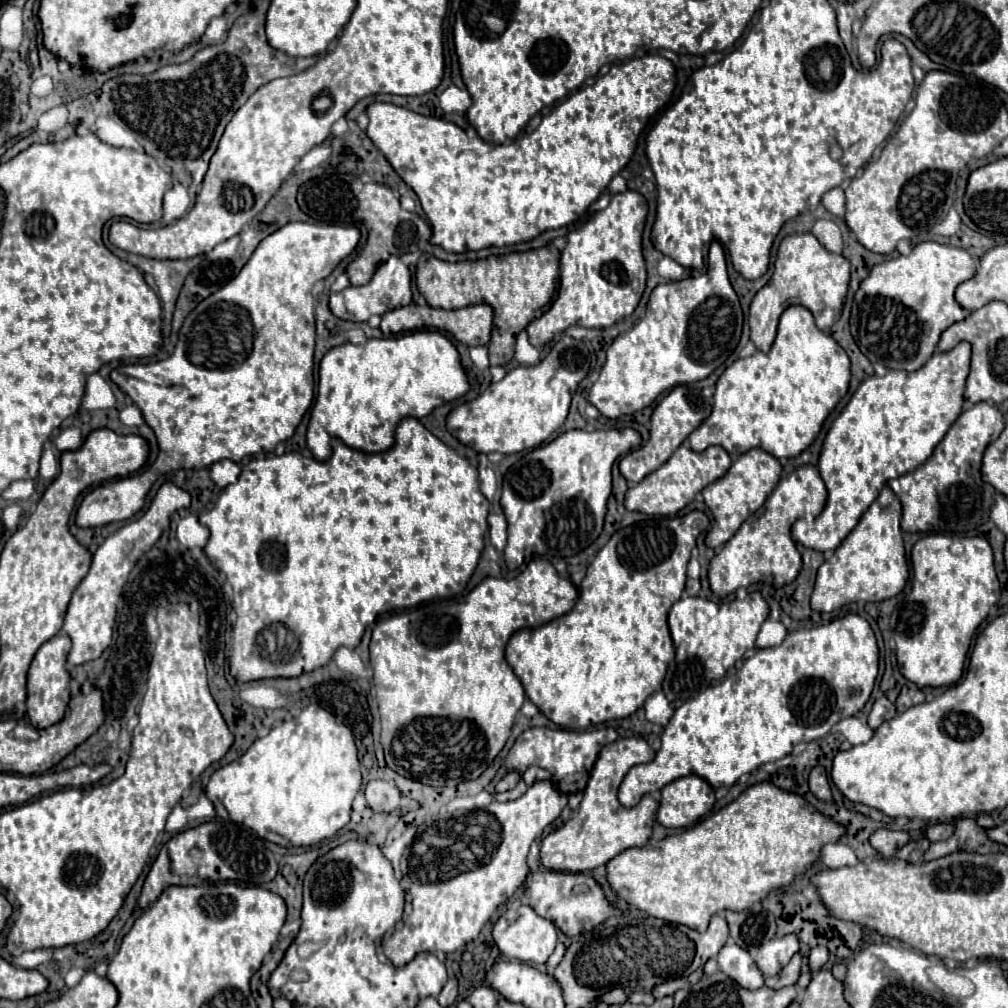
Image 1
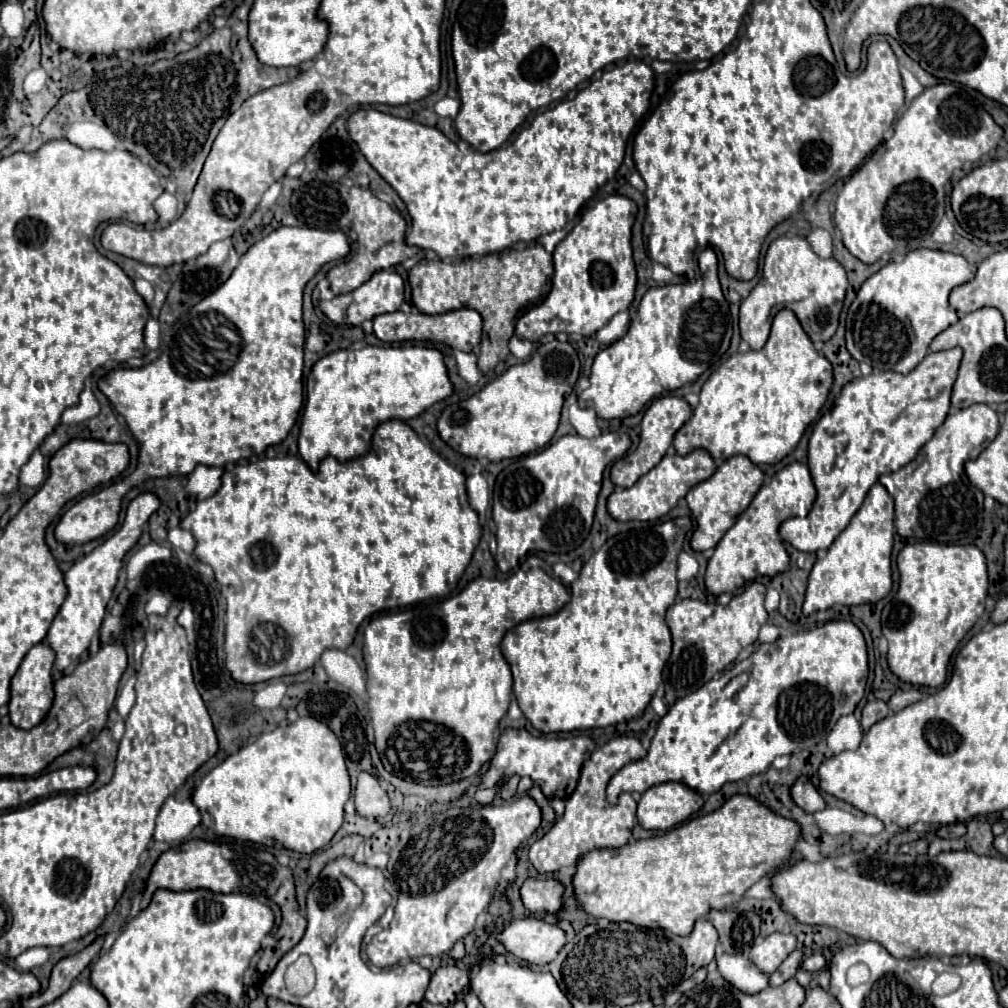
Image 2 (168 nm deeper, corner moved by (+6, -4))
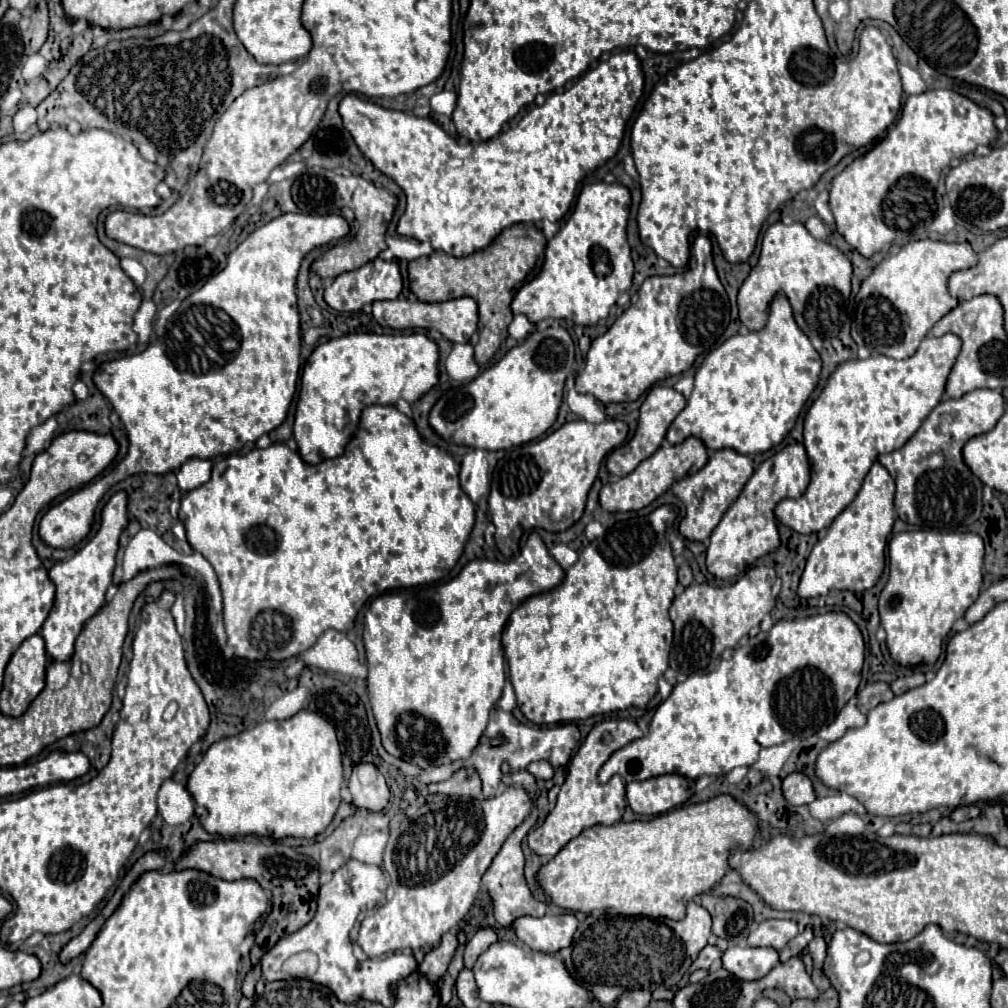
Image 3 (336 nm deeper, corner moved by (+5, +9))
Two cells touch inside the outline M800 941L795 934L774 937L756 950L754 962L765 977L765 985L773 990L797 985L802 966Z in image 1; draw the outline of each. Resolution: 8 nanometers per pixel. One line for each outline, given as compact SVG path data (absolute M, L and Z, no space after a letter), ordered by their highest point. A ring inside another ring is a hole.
M786 934L783 937L774 937L765 941L756 950L754 962L764 977L771 977L781 972L790 962L795 953L799 953L800 941L795 934Z
M795 953L790 962L787 963L787 966L781 969L781 972L771 977L765 977L765 985L773 990L779 990L785 986L797 985L802 966L801 959L802 955L800 953Z

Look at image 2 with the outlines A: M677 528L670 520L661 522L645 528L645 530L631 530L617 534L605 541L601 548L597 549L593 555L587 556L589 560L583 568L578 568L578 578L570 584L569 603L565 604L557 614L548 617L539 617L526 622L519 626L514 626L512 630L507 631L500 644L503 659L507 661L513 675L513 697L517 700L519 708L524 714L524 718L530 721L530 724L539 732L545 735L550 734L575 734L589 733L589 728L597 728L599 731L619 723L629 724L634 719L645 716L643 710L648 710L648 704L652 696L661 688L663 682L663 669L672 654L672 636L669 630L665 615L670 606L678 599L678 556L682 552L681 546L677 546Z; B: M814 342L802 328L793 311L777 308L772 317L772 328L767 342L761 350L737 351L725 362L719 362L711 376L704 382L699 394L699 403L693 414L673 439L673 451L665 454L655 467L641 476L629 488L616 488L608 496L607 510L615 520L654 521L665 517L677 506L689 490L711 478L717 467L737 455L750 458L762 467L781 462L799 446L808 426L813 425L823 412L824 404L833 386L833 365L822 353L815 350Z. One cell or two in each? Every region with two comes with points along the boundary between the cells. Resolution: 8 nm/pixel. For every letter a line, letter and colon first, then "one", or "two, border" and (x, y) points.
A: one
B: two, border (672, 451), (685, 454), (692, 449), (703, 448), (717, 466)

